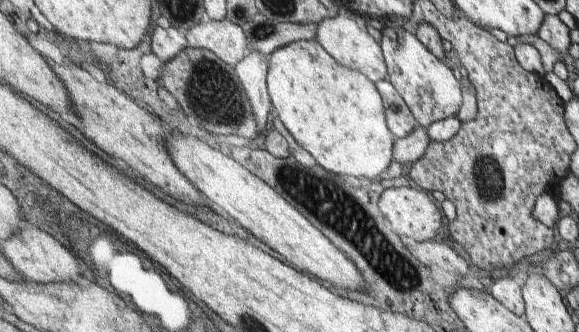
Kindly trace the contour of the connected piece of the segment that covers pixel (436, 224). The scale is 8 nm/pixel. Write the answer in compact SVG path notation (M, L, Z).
M411 184L407 187L387 188L380 199L380 208L391 224L391 228L397 232L402 239L409 242L423 243L437 237L439 229L443 229L443 210L433 196L423 188Z

